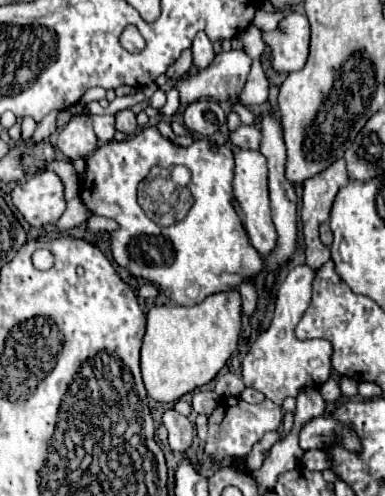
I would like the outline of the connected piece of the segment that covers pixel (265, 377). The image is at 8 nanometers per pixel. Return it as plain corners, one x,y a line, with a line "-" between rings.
297,265
289,271
285,281
279,285
275,313
267,331
263,331
251,345
247,357
243,359
243,383
261,391
269,401
281,405
285,397
297,397
301,387
321,387
331,377
331,353
333,347
325,339
299,341
293,333
295,325
307,311
311,303
311,283
315,271
309,265

